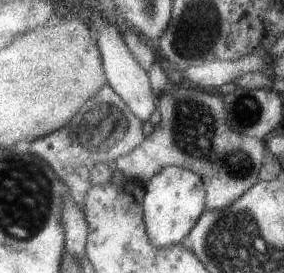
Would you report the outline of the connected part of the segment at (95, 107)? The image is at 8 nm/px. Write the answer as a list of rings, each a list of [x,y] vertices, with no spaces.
[[[104,86],[61,130],[35,139],[31,142],[29,153],[39,156],[65,183],[68,194],[84,208],[86,194],[92,189],[90,170],[95,163],[106,163],[129,154],[146,139],[143,123],[128,107],[128,104],[113,90]]]

